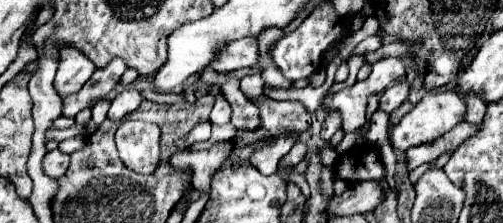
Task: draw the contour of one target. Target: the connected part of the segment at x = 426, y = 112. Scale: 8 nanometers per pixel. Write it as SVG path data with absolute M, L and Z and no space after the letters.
M446 88L442 92L428 92L408 114L404 114L400 124L396 124L392 128L390 144L396 150L406 152L412 146L420 146L424 142L431 142L436 138L440 138L440 136L444 136L456 124L464 122L464 118L466 118L466 102L464 102L464 98L454 94L454 88Z

